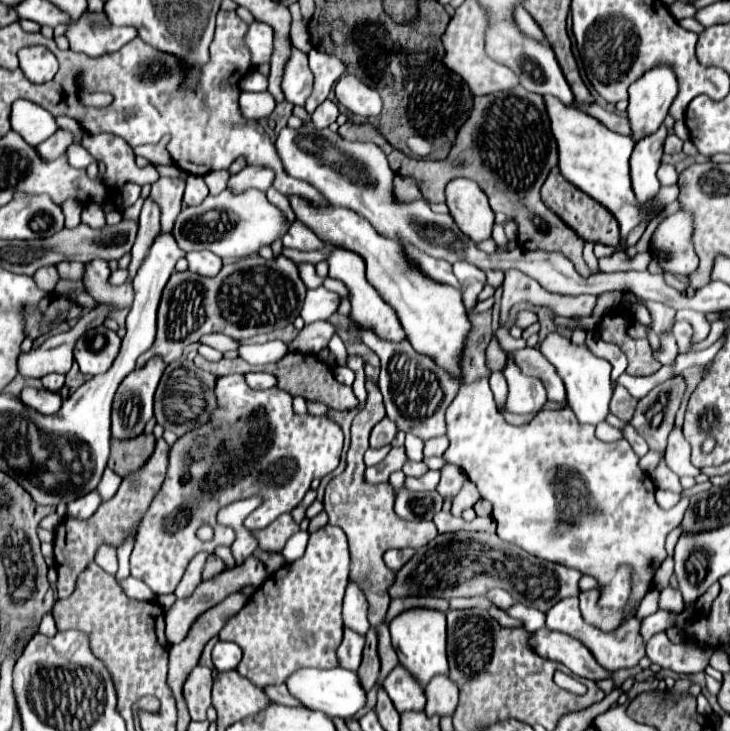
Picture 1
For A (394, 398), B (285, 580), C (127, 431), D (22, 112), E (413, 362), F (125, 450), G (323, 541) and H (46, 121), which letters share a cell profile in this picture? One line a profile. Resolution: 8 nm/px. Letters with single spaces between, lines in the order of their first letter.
A E
B G
C
D H
F

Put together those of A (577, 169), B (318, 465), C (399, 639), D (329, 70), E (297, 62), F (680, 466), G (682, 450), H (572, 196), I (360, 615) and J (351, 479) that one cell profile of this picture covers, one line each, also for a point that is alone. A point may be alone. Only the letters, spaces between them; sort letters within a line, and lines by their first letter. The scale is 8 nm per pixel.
A
B
C
D
E
F G
H
I
J

